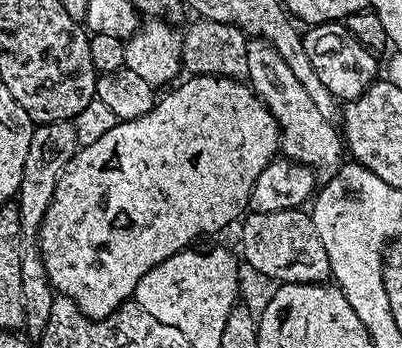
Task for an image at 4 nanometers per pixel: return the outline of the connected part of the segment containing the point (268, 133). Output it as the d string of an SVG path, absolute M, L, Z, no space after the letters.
M195 75L186 80L186 83L178 82L170 95L162 94L143 117L119 121L115 129L103 133L103 137L95 141L95 145L80 148L58 177L54 195L47 205L45 219L38 230L38 246L41 248L49 286L64 298L73 300L89 319L106 319L122 303L132 300L133 291L144 275L155 265L167 261L167 257L186 250L192 244L189 243L192 239L197 239L200 235L213 235L216 231L231 226L233 222L234 226L246 214L251 189L259 173L263 173L263 169L267 169L267 165L278 154L281 133L277 129L277 122L275 117L271 117L261 98L253 94L252 87L236 79L220 79L217 75Z

